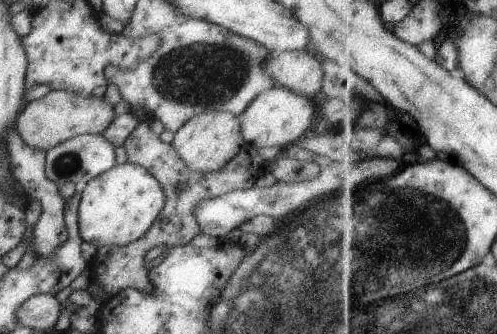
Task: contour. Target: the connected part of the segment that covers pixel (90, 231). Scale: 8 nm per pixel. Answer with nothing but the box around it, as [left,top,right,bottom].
[78,164,166,246]

